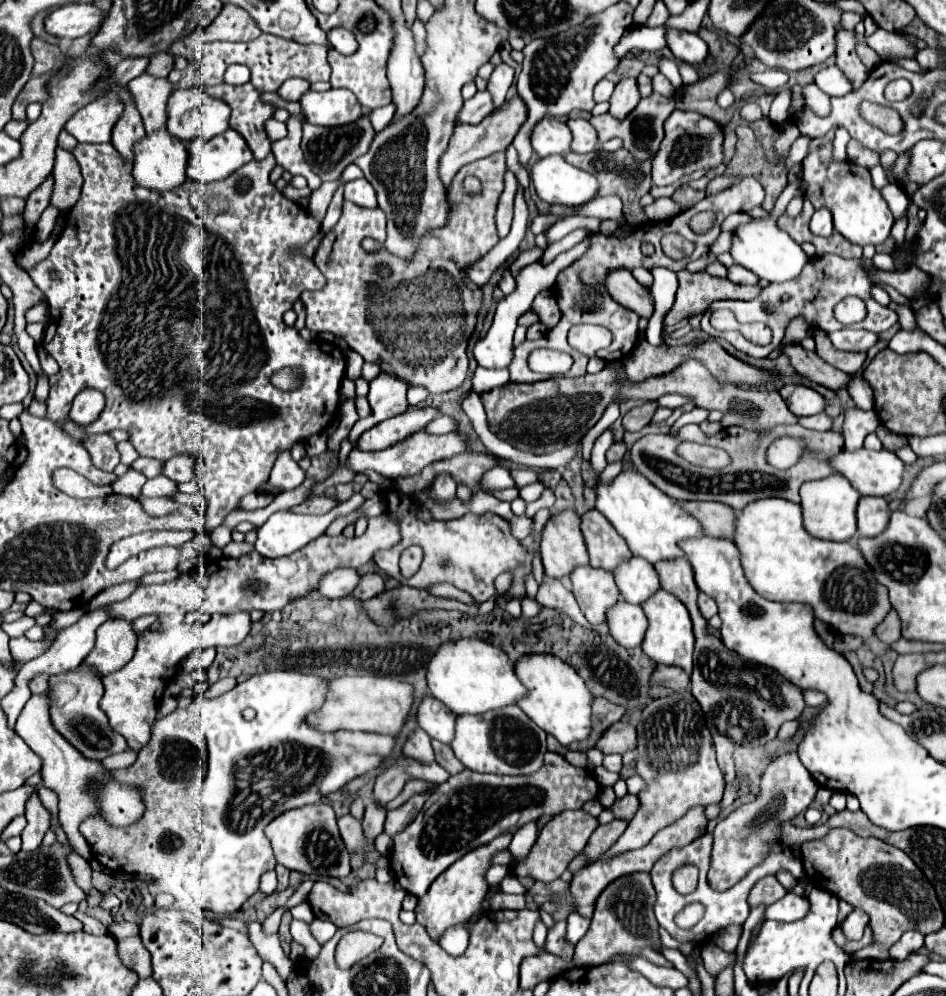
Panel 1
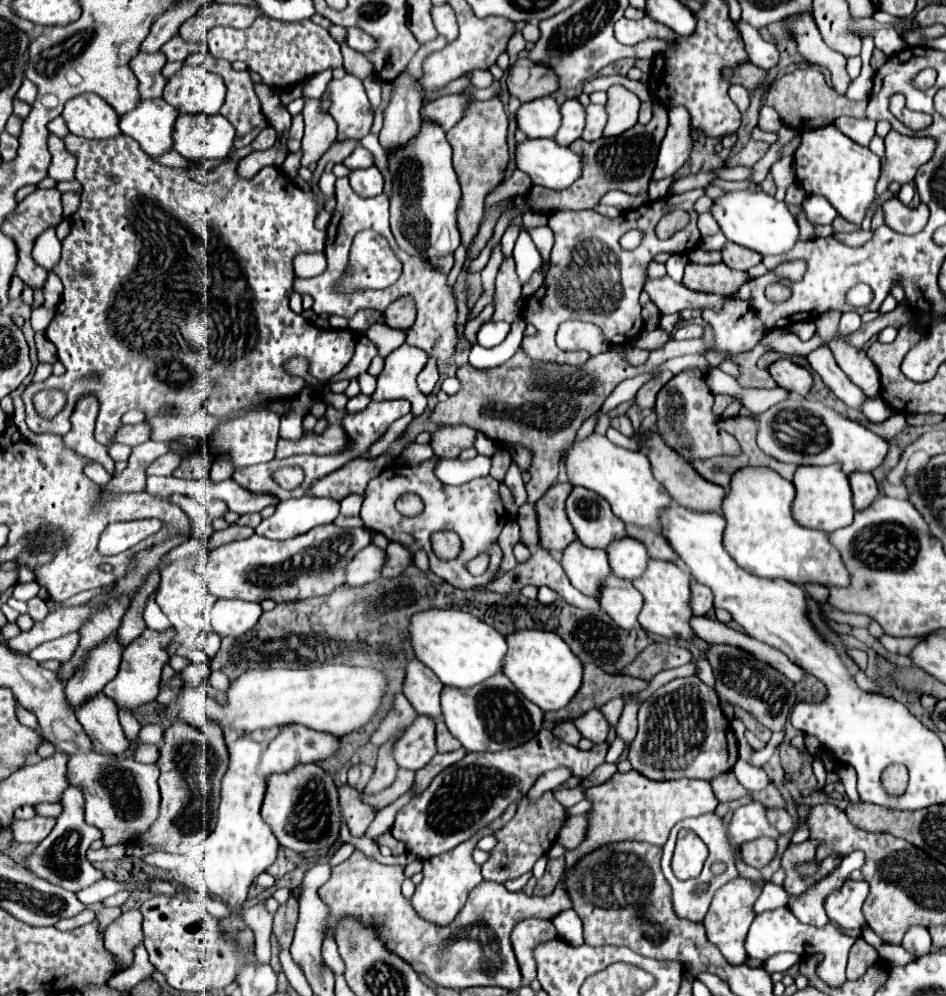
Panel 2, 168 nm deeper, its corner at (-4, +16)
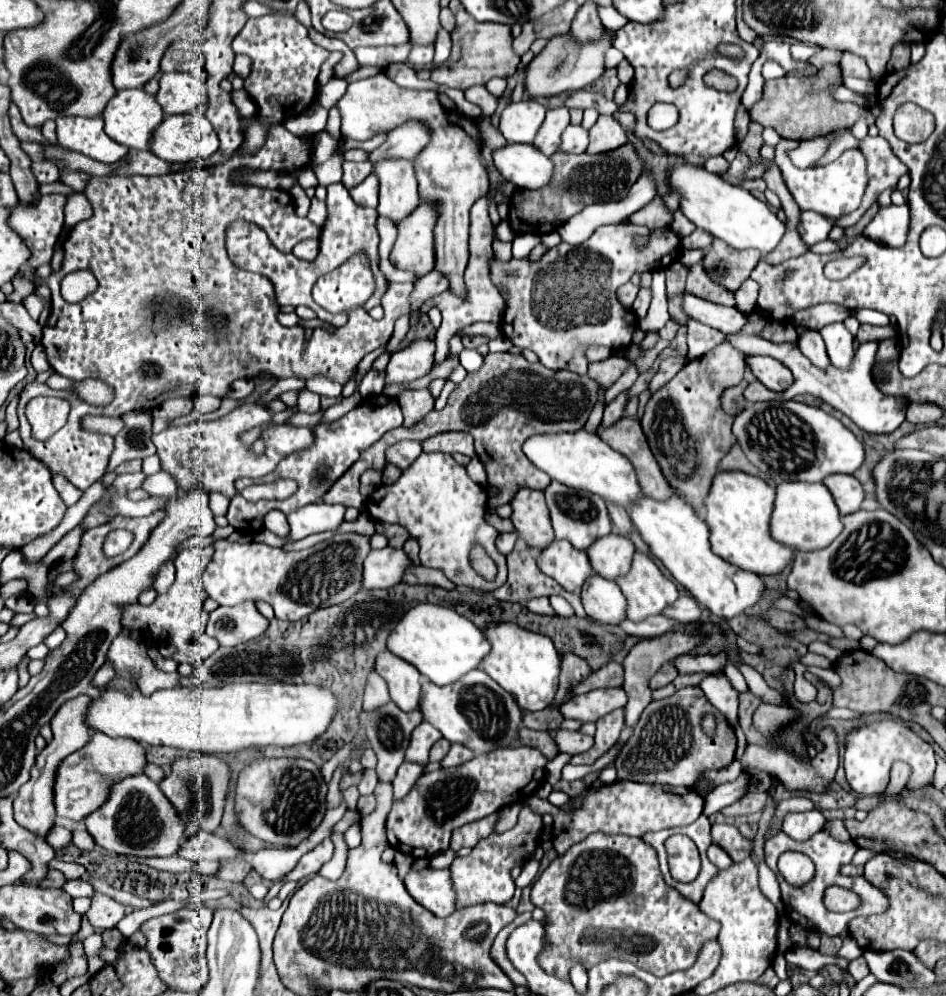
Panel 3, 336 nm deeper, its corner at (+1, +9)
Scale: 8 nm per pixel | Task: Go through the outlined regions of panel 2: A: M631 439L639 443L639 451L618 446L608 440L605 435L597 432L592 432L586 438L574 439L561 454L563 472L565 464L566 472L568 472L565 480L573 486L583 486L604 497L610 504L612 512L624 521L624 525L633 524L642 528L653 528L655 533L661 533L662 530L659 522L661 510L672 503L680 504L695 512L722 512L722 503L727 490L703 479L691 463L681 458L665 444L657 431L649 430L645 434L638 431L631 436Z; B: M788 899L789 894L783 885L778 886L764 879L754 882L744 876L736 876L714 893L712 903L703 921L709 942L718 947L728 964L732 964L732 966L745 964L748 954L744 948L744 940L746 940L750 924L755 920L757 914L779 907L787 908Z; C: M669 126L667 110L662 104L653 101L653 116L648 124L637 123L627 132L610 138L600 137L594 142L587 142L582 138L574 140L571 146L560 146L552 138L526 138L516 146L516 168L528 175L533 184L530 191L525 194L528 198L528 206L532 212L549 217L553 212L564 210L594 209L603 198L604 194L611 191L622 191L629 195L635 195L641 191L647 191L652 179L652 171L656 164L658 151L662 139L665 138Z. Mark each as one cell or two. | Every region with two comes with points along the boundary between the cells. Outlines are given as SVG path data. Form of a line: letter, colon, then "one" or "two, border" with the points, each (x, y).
A: two, border (639, 450), (646, 456), (651, 474), (674, 502)
B: two, border (767, 881), (761, 887), (760, 893), (753, 902), (753, 911), (756, 914)
C: two, border (568, 147), (581, 160), (581, 171), (575, 181), (562, 189), (533, 185)

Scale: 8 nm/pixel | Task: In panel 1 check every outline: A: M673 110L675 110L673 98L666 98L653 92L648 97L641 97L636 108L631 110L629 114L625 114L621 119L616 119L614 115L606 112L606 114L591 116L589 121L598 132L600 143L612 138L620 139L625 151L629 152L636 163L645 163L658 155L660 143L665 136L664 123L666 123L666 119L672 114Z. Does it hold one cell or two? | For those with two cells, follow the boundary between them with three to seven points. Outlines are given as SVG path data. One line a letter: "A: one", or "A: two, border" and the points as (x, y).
A: one

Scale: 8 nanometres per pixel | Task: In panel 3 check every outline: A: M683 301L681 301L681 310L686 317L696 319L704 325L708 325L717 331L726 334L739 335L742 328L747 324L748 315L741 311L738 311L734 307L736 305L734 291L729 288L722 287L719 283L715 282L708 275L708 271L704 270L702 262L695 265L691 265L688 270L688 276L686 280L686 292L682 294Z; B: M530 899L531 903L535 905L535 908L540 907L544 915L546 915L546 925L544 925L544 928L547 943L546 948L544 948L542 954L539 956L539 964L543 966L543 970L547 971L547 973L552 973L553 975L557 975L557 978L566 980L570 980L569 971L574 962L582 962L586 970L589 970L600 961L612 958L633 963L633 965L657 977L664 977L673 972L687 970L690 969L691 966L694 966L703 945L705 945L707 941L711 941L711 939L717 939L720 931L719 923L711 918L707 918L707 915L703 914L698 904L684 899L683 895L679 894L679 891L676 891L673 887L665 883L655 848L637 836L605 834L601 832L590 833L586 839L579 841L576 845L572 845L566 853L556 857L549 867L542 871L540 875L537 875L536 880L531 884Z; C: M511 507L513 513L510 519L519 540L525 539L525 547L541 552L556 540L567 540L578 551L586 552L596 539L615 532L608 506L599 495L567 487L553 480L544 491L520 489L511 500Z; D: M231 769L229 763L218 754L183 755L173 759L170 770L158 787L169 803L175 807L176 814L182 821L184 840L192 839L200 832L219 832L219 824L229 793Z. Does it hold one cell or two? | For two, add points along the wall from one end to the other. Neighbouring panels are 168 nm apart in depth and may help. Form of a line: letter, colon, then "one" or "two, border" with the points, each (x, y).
A: two, border (686, 292), (719, 304), (733, 306)
B: one
C: two, border (544, 491), (546, 506), (550, 514), (550, 522), (556, 539)
D: one

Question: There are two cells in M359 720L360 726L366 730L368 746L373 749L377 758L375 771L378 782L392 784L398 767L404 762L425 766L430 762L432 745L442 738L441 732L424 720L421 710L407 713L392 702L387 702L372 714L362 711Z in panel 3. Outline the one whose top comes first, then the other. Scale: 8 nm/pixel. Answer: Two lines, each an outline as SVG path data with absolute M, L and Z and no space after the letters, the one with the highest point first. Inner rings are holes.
M387 702L384 707L372 714L362 711L359 720L360 726L366 730L368 746L373 749L377 758L375 771L378 782L392 784L398 767L404 763L405 750L409 746L411 734L424 720L424 715L421 710L407 713L399 709L395 703Z
M426 720L421 721L411 734L409 746L405 750L404 762L426 765L430 762L432 745L442 738L441 732Z

